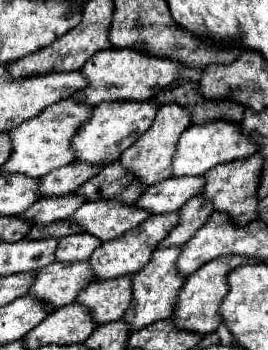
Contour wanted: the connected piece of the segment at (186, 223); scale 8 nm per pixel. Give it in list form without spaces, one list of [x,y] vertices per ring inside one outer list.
[[[197,195],[191,201],[187,201],[181,209],[179,209],[179,223],[169,231],[169,235],[157,245],[157,249],[165,249],[165,247],[173,247],[173,245],[183,245],[191,235],[195,235],[195,231],[209,219],[211,213],[211,205],[207,205],[207,201]]]

